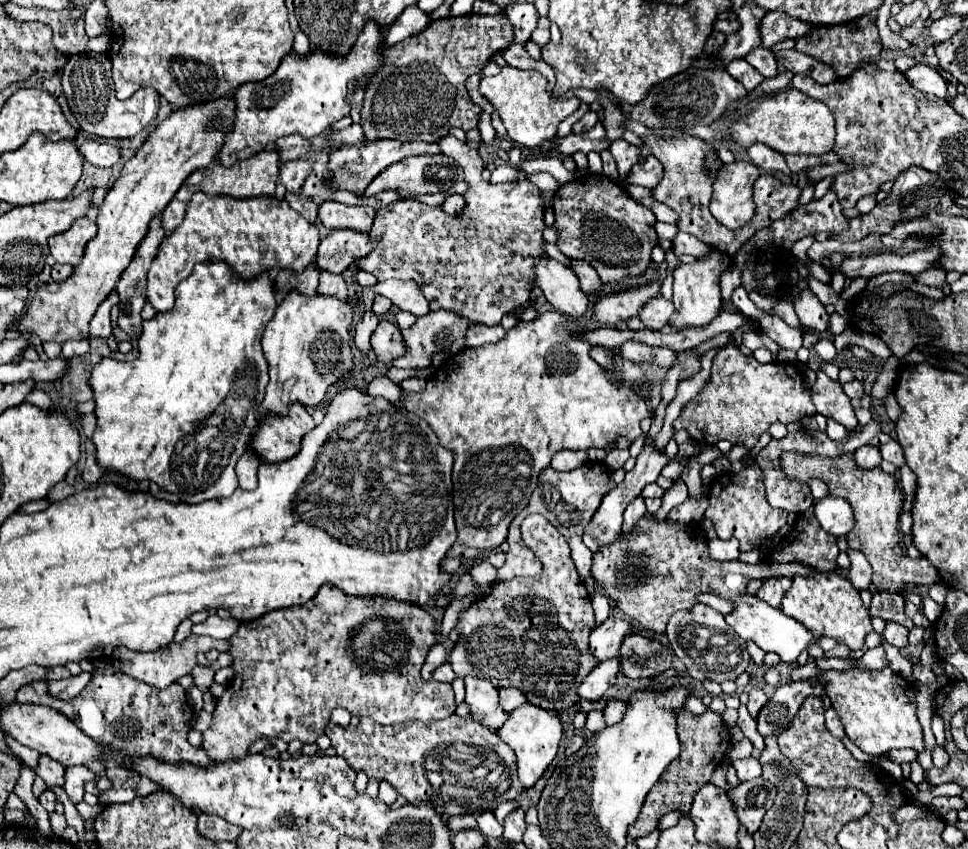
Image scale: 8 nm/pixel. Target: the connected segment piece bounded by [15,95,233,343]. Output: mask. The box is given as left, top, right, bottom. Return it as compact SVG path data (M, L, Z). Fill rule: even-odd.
M221 97L207 105L193 105L187 109L173 111L155 131L149 133L141 149L125 163L121 175L109 189L101 213L97 217L99 231L85 249L85 259L65 281L53 281L41 285L25 317L15 325L17 331L31 331L41 341L65 343L69 339L87 339L89 321L97 307L115 289L121 273L133 261L139 243L149 231L149 223L163 211L163 207L179 191L181 183L197 169L205 169L215 161L221 149L225 131L229 131L233 119L233 99ZM213 119L221 119L219 127L209 127Z

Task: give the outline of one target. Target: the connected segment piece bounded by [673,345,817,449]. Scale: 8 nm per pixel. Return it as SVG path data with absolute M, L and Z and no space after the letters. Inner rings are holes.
M733 345L715 355L709 383L697 399L685 405L679 419L673 423L675 431L687 429L691 439L701 445L715 445L717 441L727 439L733 445L753 449L771 423L779 421L787 425L817 413L799 365L785 361L763 365L755 357L745 357L741 351L737 359L735 351L739 351L739 347Z

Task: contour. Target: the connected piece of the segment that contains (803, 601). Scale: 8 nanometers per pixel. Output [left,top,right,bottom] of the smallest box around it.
[781,573,871,649]

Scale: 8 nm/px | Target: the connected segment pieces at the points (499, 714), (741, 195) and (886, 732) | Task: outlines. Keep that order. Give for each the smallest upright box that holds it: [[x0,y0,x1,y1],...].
[[465,677,509,731],[709,161,759,229],[791,659,925,755]]

